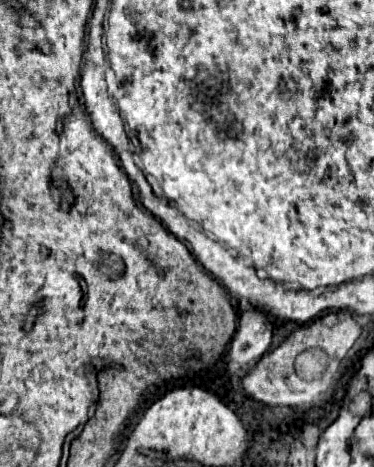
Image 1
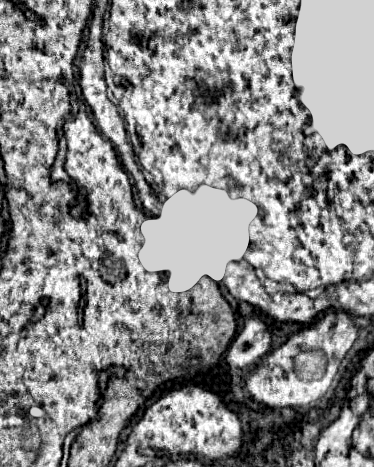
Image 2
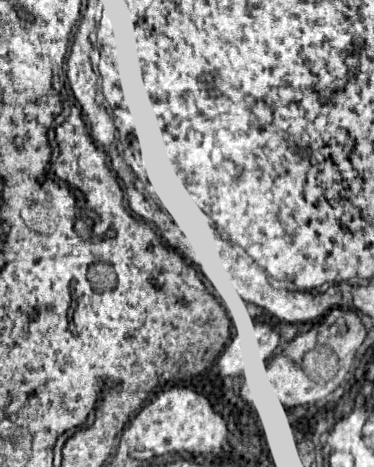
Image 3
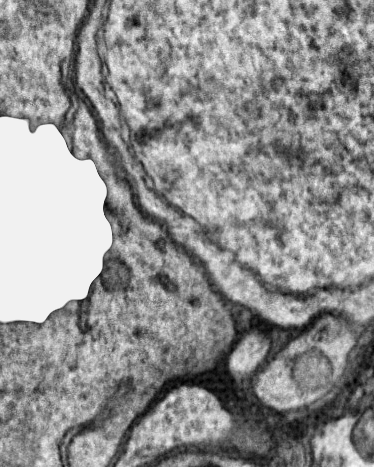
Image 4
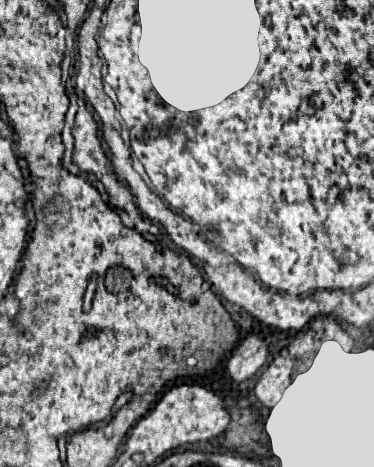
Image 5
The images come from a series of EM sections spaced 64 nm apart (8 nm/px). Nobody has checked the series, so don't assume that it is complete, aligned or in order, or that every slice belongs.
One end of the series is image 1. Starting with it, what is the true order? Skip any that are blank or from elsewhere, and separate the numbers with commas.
1, 2, 3, 4, 5

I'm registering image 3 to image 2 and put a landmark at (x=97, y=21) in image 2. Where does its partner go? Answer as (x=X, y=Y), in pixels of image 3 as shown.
(x=89, y=24)

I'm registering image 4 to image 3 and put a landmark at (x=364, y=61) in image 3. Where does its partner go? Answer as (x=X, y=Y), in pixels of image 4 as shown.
(x=351, y=66)

